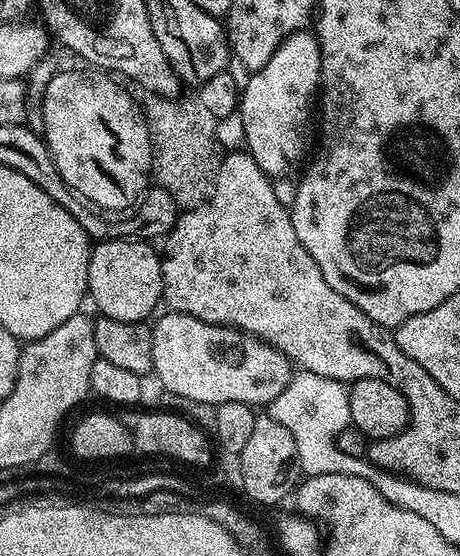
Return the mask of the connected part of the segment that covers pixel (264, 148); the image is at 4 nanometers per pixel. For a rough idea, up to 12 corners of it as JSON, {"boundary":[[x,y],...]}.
{"boundary":[[292,32],[240,91],[245,150],[289,176],[312,147],[322,50]]}

